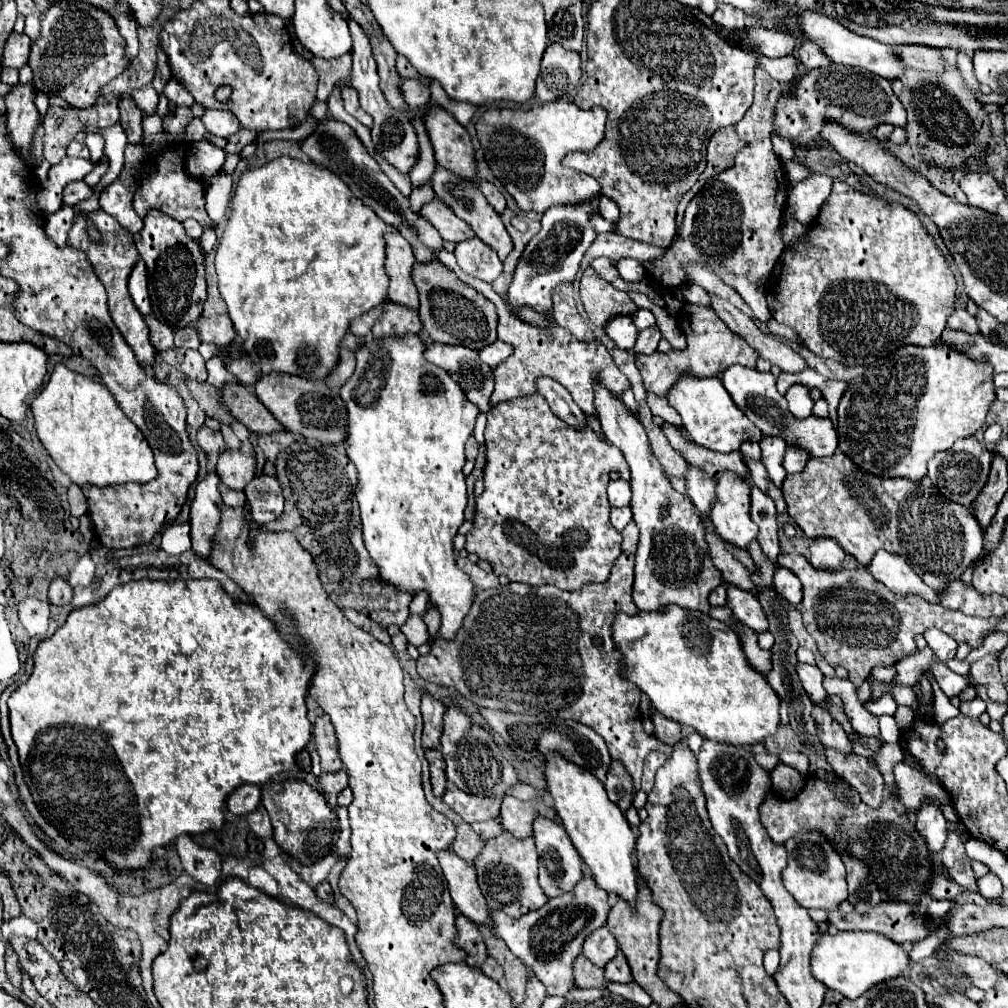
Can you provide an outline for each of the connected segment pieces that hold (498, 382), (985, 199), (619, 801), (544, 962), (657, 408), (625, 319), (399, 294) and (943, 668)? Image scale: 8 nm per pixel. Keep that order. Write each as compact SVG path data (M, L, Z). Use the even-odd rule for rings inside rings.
M442 249L436 254L438 259L445 266L449 267L462 281L474 287L490 301L493 301L493 305L497 307L497 315L499 315L497 335L499 335L501 341L513 345L513 349L515 349L513 355L507 357L493 371L493 375L495 375L495 391L491 395L491 405L493 407L497 403L501 403L501 401L509 401L509 399L523 397L523 395L535 395L539 377L551 377L551 379L559 381L571 393L573 401L583 409L583 413L591 415L591 417L597 417L597 411L595 411L595 405L593 405L595 383L603 385L611 395L617 395L617 397L621 397L629 389L627 377L617 369L617 365L613 363L611 355L607 353L607 349L599 341L581 343L575 337L571 337L571 333L565 331L563 327L541 329L541 327L533 327L529 323L521 323L519 319L515 319L507 311L505 299L501 295L497 295L489 283L477 280L461 270L453 253Z
M971 173L959 181L961 189L969 197L971 207L981 207L983 211L995 213L997 205L1005 201L999 183L987 173Z
M613 759L611 767L607 771L607 781L605 781L605 791L609 799L621 809L627 811L633 803L633 779L629 779L629 773L625 767L621 767L621 761Z
M583 877L571 893L547 901L541 909L531 911L521 919L507 917L503 911L491 911L491 917L497 925L497 935L507 943L511 953L535 973L535 977L547 987L547 993L565 997L575 987L573 959L581 955L585 937L607 921L611 909L607 899L609 895L599 889L591 877Z
M647 393L647 405L649 405L653 415L659 415L667 423L673 423L675 427L681 427L681 417L677 415L677 411L673 407L669 407L665 397L657 397L653 393Z
M629 315L615 317L608 322L605 333L615 341L615 345L623 351L631 351L635 347L635 337L637 337L637 327L633 325Z
M399 233L385 235L387 239L387 261L385 261L385 273L389 275L389 301L401 303L403 307L419 309L419 295L417 289L409 277L411 267L415 263L413 249L409 247L409 241L405 241Z
M937 661L933 663L933 667L929 667L929 673L933 673L939 689L947 695L947 697L955 697L959 695L965 687L967 687L967 677L953 673L945 663Z

